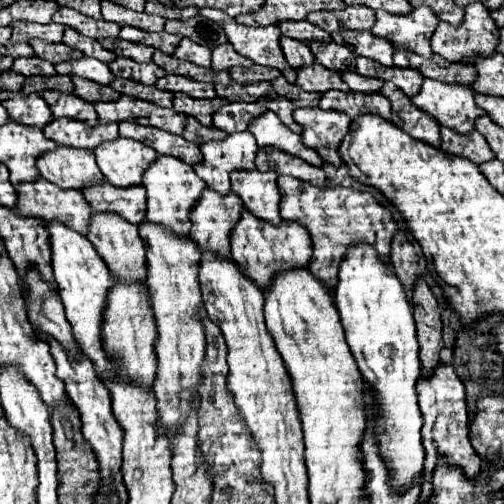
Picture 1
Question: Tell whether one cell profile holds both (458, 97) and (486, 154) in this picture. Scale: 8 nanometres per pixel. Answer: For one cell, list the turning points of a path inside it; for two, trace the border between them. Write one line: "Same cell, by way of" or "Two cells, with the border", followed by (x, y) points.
Two cells, with the border (441, 127), (448, 127), (448, 129), (452, 129), (452, 131), (460, 133), (460, 135), (469, 135), (470, 133), (473, 133), (475, 130)

